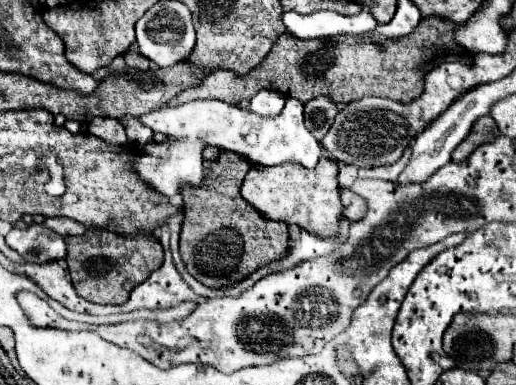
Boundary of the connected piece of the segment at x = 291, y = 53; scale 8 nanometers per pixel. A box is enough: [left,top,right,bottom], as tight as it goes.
[168,17,472,105]

